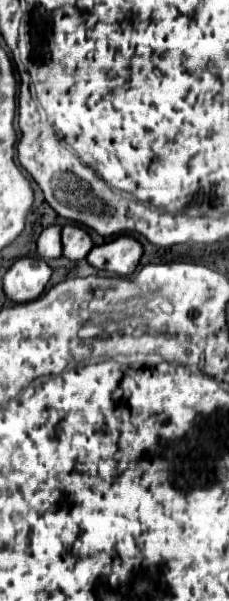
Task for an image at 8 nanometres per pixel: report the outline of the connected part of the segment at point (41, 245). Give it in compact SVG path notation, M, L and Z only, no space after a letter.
M47 226L37 238L37 254L45 260L61 256L61 226Z

